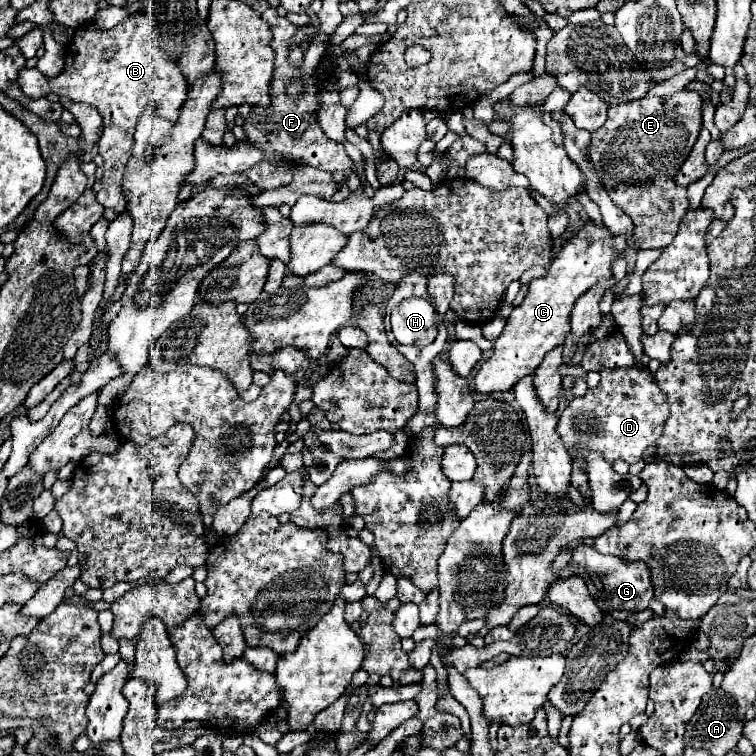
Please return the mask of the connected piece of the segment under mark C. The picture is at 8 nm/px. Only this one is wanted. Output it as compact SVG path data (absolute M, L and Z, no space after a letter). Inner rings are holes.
M588 221L576 237L568 239L556 259L550 263L548 273L540 279L532 279L528 293L520 307L516 307L506 321L502 335L494 341L494 351L486 359L480 371L474 377L474 391L490 395L496 391L508 391L514 383L540 365L544 355L556 345L564 343L566 333L570 331L570 311L580 295L584 295L598 281L612 277L612 263L626 251L624 237L612 237L604 223Z

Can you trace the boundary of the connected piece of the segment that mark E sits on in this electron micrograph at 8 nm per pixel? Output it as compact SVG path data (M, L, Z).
M678 91L670 97L644 97L640 101L630 101L622 105L612 105L608 109L608 119L602 129L592 133L590 145L590 161L594 163L596 171L602 175L604 185L612 201L634 221L636 229L636 245L638 249L660 249L672 243L680 219L688 211L688 197L686 187L678 187L674 183L674 175L678 173L680 165L692 151L702 127L702 97L696 91Z

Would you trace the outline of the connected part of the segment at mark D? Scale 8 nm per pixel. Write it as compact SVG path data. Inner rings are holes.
M616 367L602 369L602 381L596 389L588 389L586 397L576 397L560 415L558 433L572 459L586 467L578 457L578 447L586 451L600 451L608 463L624 459L636 463L644 449L656 445L668 419L668 399L658 389L654 375L646 367Z

